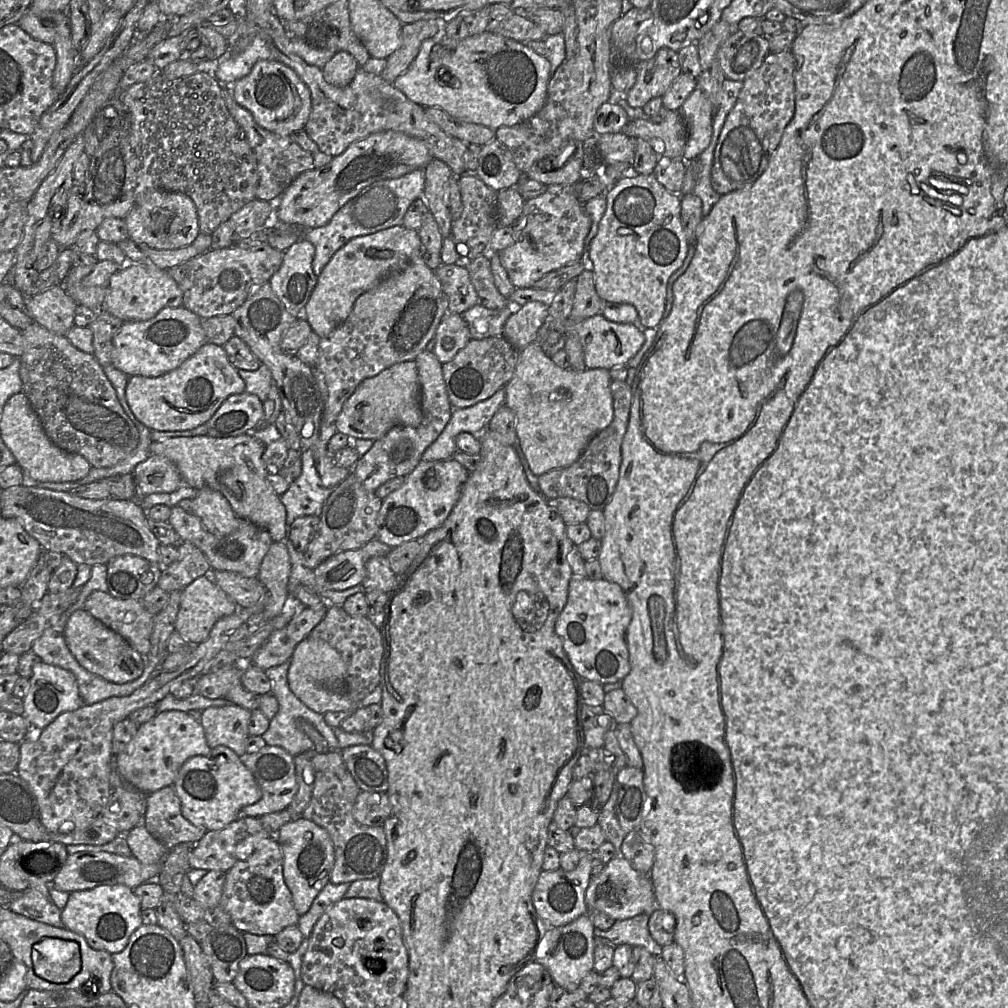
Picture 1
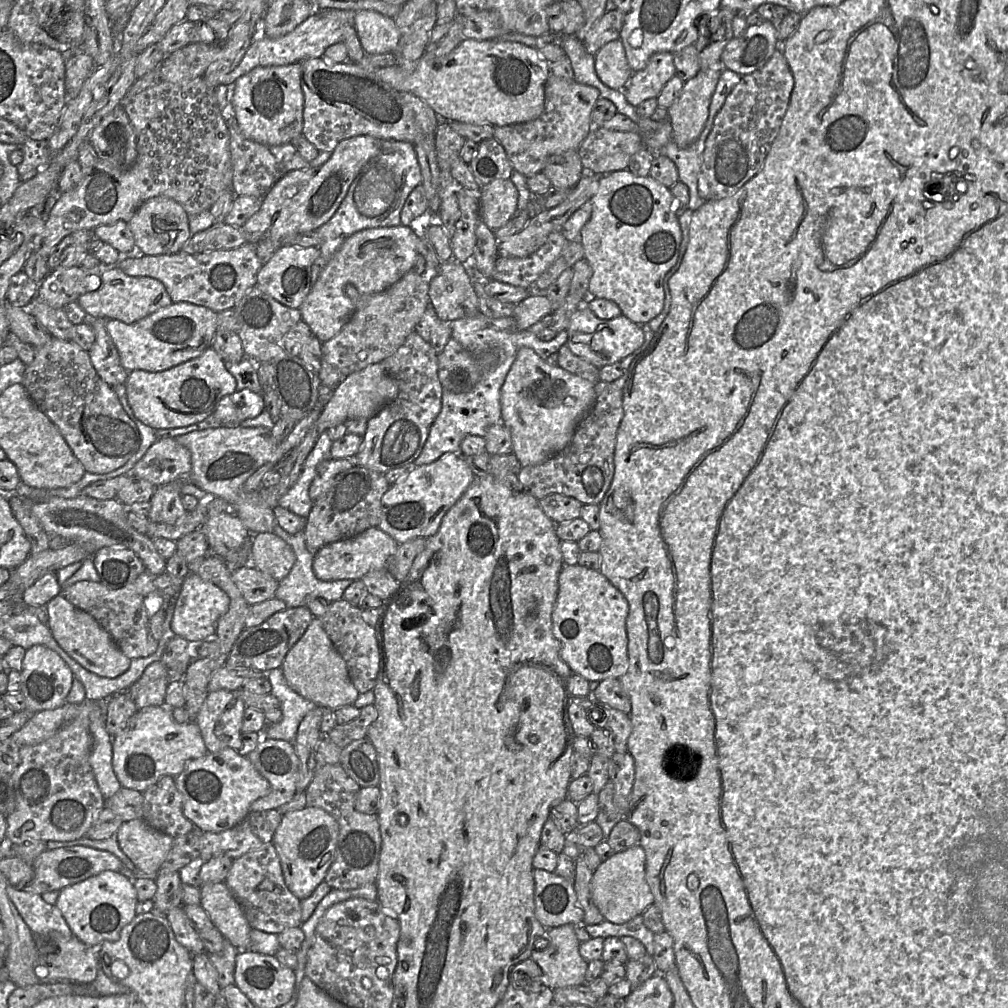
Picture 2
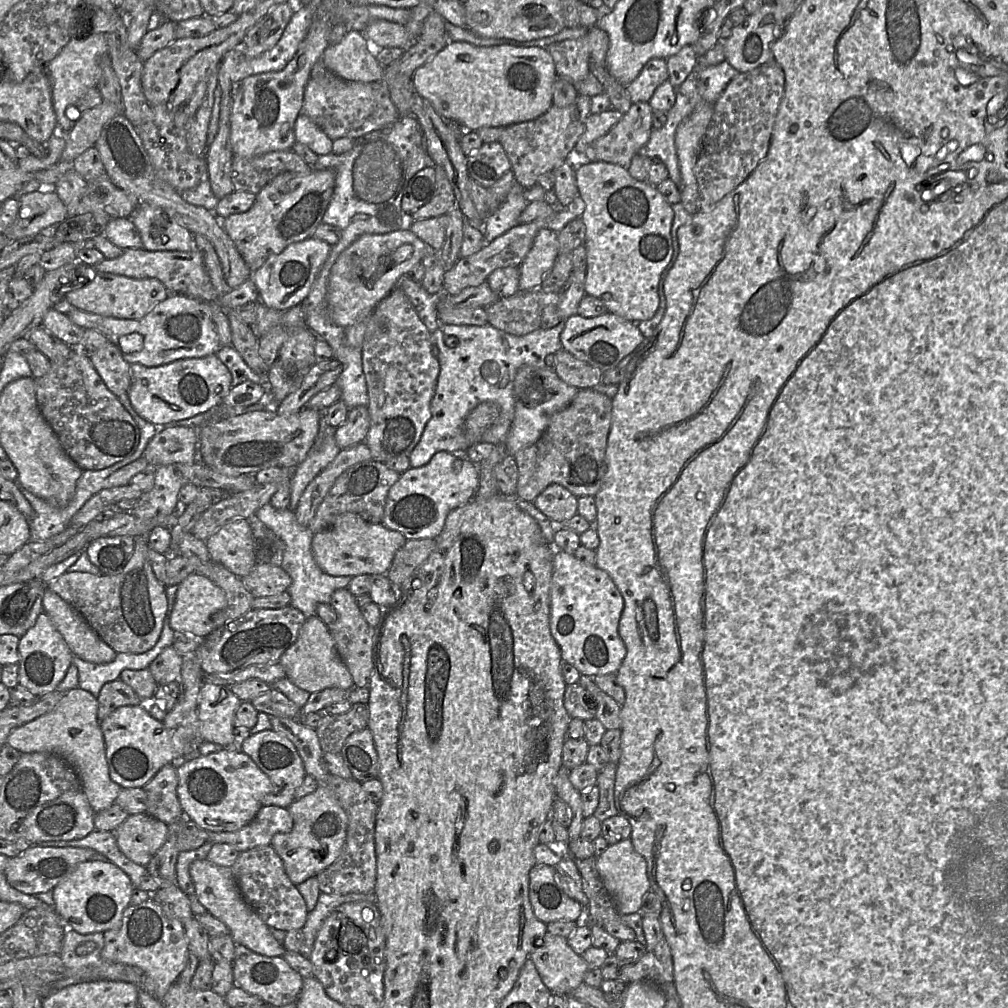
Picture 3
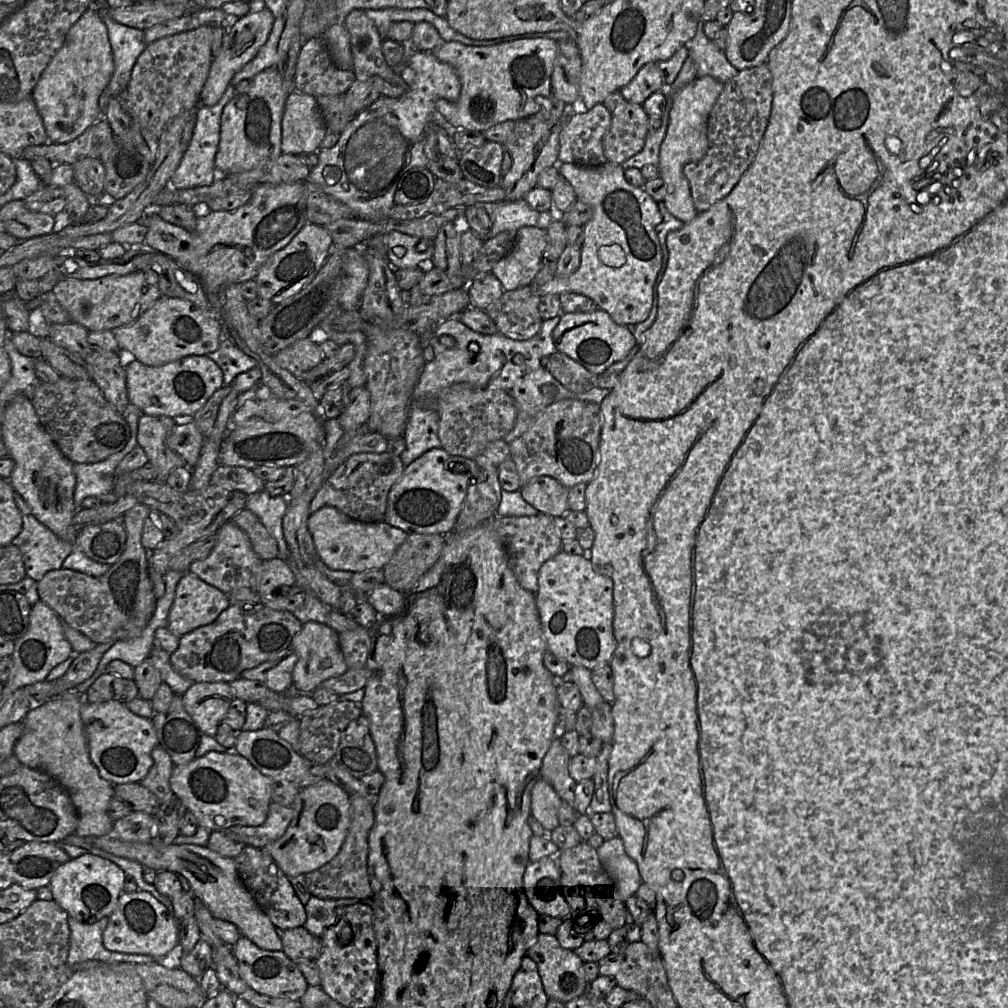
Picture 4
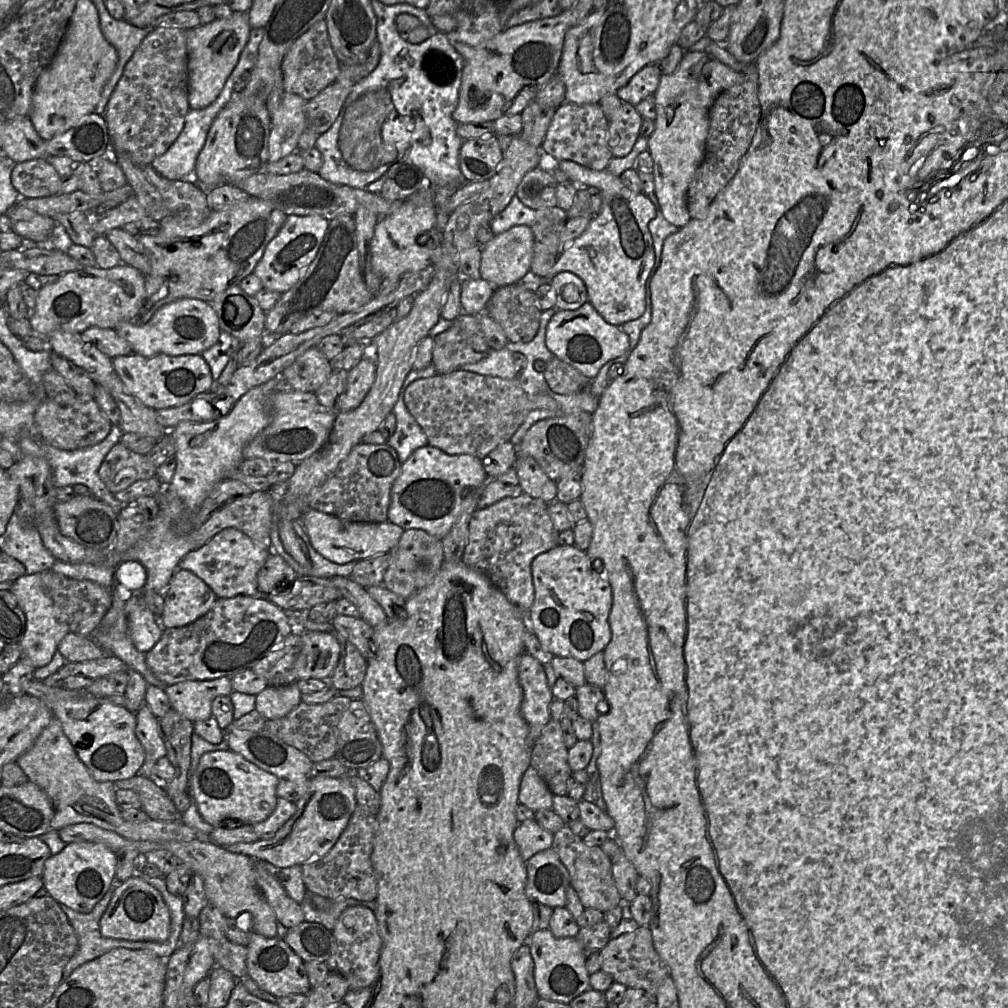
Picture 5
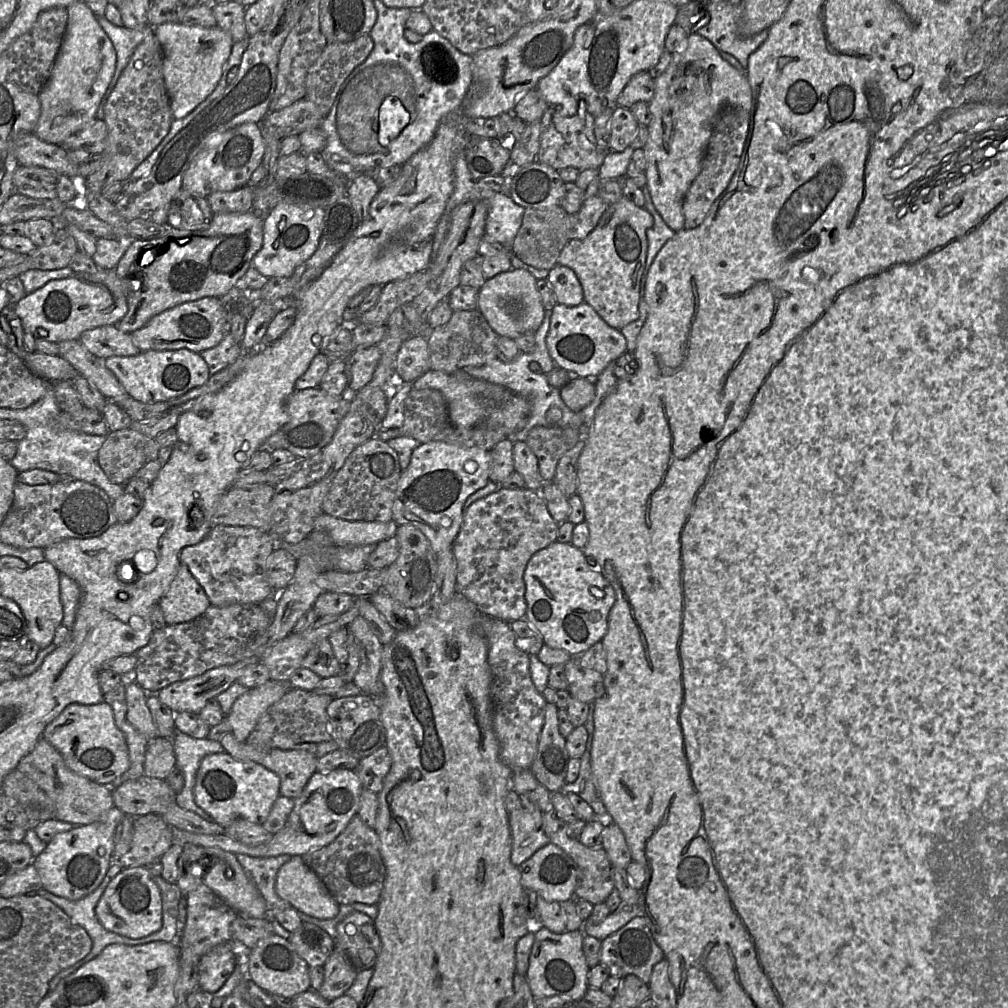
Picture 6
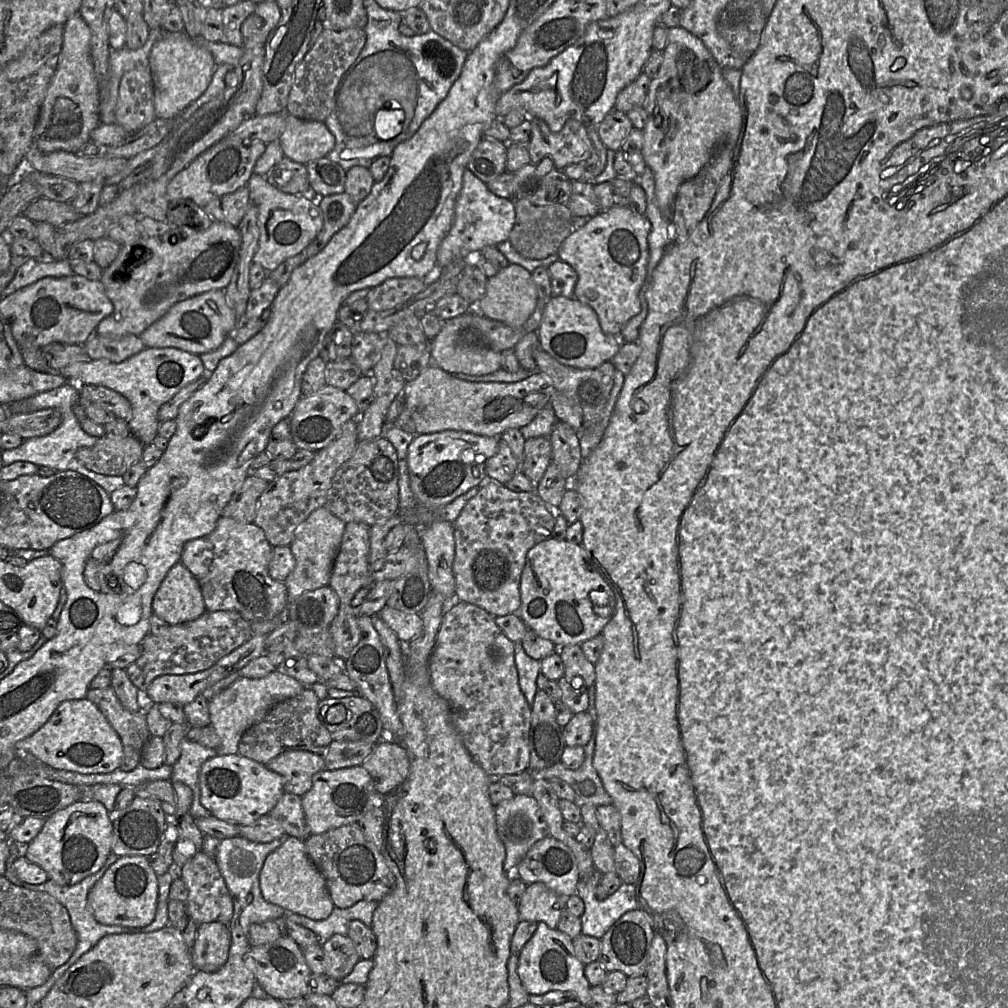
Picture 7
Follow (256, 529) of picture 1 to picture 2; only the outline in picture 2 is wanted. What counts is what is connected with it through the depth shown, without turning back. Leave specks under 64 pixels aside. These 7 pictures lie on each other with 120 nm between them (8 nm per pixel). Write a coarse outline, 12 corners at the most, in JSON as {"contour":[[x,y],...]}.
{"contour":[[189,476],[155,488],[147,515],[174,524],[187,512],[180,487]]}

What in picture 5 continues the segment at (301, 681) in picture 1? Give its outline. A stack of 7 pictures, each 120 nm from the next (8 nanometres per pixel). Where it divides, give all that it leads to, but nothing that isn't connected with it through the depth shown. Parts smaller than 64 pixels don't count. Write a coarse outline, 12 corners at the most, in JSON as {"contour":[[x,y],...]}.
{"contour":[[300,631],[296,680],[328,680],[340,658],[333,632]]}

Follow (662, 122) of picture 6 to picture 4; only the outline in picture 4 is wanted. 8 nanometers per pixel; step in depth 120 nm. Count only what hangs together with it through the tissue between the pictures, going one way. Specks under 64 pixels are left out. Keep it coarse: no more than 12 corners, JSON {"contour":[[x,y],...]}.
{"contour":[[696,78],[671,94],[658,170],[664,204],[685,224],[698,212],[683,168],[708,149],[724,83]]}

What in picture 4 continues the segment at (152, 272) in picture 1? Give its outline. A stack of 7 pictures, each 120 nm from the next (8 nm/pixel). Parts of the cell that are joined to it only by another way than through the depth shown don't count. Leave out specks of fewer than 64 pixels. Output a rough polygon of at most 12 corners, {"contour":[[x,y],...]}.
{"contour":[[143,271],[62,278],[51,292],[88,331],[132,324],[162,297]]}

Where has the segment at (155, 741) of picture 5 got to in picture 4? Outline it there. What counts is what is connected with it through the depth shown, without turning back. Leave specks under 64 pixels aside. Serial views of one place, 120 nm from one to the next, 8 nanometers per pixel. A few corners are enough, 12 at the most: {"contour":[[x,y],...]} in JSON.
{"contour":[[161,745],[153,749],[153,765],[140,783],[162,804],[174,794],[174,764]]}

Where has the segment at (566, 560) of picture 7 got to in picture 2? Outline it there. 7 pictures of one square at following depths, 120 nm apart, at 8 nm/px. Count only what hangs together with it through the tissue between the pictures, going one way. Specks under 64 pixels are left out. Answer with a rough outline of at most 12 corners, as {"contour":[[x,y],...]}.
{"contour":[[563,563],[552,632],[572,673],[628,668],[628,603],[600,572]]}

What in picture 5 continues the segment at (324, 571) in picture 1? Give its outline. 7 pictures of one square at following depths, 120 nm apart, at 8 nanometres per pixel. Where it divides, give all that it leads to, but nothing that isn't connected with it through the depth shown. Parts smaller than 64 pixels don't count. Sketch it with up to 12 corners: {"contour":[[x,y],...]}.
{"contour":[[311,508],[302,524],[336,564],[390,553],[404,532],[390,521],[348,522]]}

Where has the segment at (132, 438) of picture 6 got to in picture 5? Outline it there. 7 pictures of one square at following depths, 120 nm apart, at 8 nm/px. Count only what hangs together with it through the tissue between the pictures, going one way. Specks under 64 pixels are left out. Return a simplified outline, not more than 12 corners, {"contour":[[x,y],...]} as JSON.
{"contour":[[118,442],[103,459],[99,476],[116,494],[154,477],[147,455]]}

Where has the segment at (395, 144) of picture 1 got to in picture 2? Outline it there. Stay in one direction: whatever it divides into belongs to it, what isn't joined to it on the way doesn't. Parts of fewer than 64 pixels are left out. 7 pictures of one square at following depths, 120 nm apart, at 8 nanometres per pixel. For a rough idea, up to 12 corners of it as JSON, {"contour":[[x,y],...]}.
{"contour":[[342,140],[320,167],[290,171],[242,226],[263,264],[333,216],[379,153]]}

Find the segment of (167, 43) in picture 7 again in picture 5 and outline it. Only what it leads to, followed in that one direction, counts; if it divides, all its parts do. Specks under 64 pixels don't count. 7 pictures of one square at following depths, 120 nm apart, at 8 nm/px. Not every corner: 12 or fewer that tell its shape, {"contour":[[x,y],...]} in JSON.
{"contour":[[245,12],[186,30],[190,109],[218,97],[248,42]]}

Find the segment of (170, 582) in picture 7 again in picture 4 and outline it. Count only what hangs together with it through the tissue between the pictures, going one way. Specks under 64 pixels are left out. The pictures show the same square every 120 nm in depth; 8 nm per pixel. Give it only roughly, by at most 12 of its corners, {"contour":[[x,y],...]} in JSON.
{"contour":[[184,573],[167,617],[181,637],[214,622],[228,595]]}

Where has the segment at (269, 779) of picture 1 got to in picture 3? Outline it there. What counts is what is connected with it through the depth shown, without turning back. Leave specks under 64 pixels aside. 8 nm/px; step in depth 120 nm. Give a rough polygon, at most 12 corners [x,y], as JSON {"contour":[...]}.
{"contour":[[271,729],[241,751],[272,783],[262,806],[288,808],[306,776],[293,743]]}

